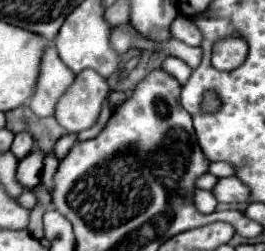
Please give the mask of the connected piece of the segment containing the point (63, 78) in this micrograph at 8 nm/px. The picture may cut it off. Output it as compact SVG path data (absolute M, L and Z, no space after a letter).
M50 43L42 55L40 63L40 77L34 89L34 95L28 103L28 107L38 115L38 117L50 117L54 115L54 105L60 99L62 91L70 87L74 81L74 73L62 63L56 47Z

